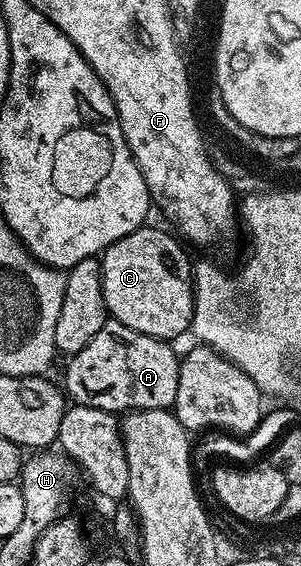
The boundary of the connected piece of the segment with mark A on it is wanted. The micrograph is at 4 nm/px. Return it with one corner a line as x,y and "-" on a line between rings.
109,318
74,356
68,357
64,391
73,404
95,406
114,414
139,409
170,409
178,393
180,357
166,340
139,333

